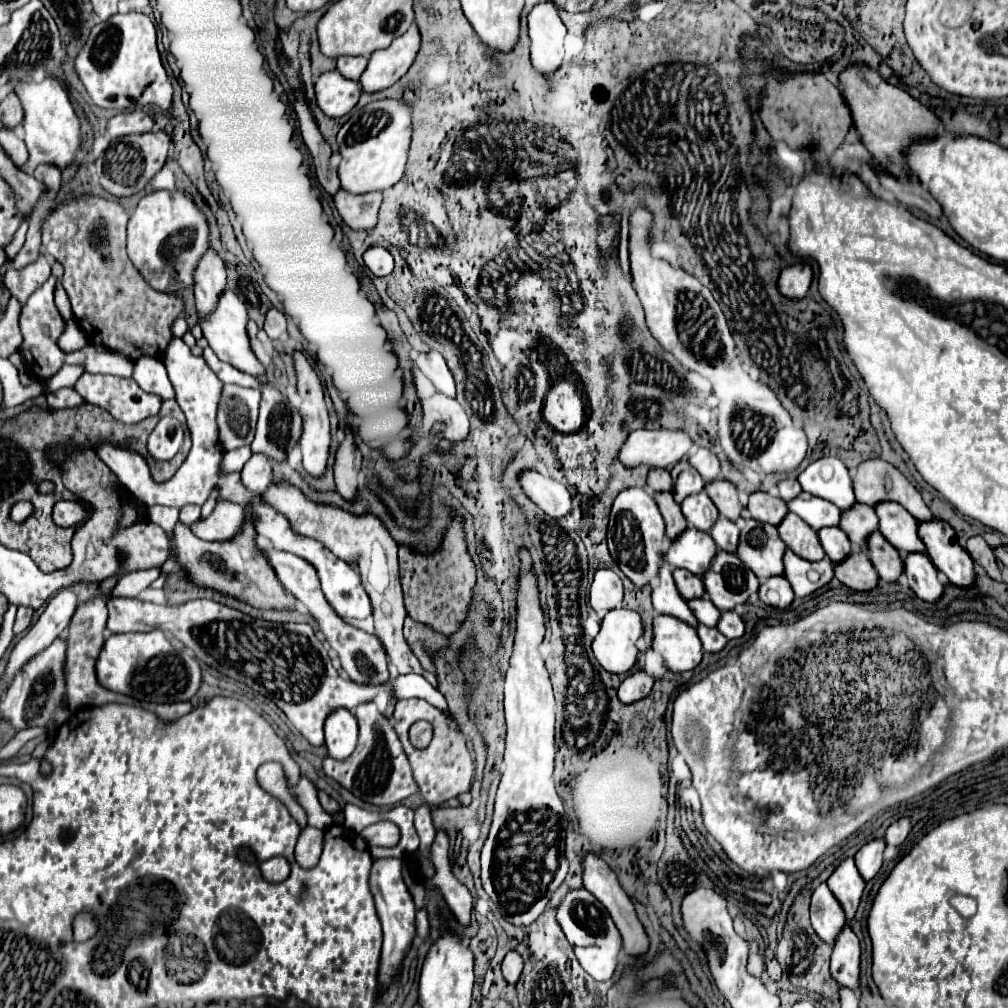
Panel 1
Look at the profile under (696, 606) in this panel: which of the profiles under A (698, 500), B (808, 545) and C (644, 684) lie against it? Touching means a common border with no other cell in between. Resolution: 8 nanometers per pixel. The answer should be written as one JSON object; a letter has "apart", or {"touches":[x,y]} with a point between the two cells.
{"A":"apart","B":"apart","C":"apart"}

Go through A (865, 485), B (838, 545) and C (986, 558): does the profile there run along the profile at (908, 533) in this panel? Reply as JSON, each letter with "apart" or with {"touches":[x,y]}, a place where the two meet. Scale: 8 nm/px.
{"A":{"touches":[901,505]},"B":"apart","C":"apart"}

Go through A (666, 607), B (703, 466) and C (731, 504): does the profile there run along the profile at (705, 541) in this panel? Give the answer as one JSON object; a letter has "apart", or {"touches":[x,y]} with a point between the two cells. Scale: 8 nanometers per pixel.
{"A":{"touches":[669,563]},"B":"apart","C":"apart"}

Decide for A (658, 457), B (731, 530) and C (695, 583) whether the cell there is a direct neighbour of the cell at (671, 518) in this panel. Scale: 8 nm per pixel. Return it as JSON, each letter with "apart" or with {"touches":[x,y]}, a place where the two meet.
{"A":"apart","B":"apart","C":"apart"}

